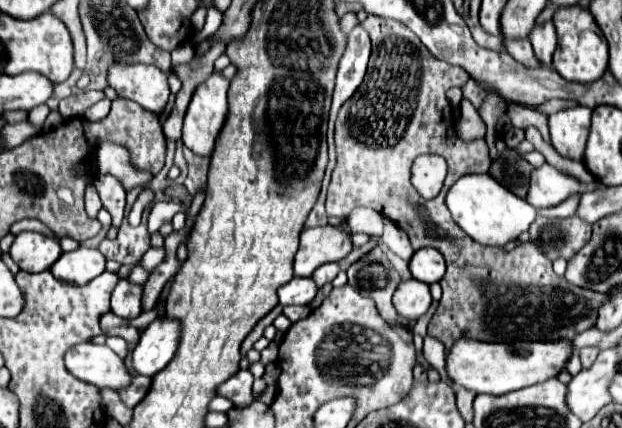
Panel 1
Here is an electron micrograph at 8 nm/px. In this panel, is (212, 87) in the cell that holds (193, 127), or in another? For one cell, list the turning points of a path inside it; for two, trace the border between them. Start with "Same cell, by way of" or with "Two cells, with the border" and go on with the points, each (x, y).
Same cell, by way of (199, 133)

